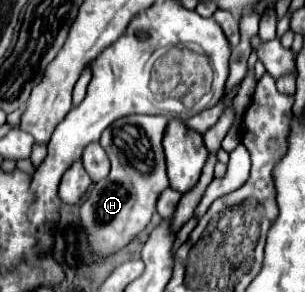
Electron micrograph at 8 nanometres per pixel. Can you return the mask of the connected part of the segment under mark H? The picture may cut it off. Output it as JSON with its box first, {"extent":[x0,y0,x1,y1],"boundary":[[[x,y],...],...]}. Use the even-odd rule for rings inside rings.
{"extent":[80,115,168,257],"boundary":[[[128,115],[124,119],[118,119],[102,133],[100,145],[106,151],[108,159],[112,161],[112,171],[104,181],[98,181],[94,185],[90,197],[80,207],[80,217],[90,237],[92,251],[96,255],[104,257],[116,253],[118,249],[128,245],[130,239],[136,237],[150,223],[150,217],[156,209],[156,199],[168,187],[164,151],[162,151],[162,135],[166,123],[168,119],[164,119],[164,115],[162,117]],[[144,145],[154,145],[154,155]],[[134,149],[138,149],[144,155],[144,159],[152,159],[152,169],[148,173],[140,173],[132,165],[132,159],[136,157]]]}

